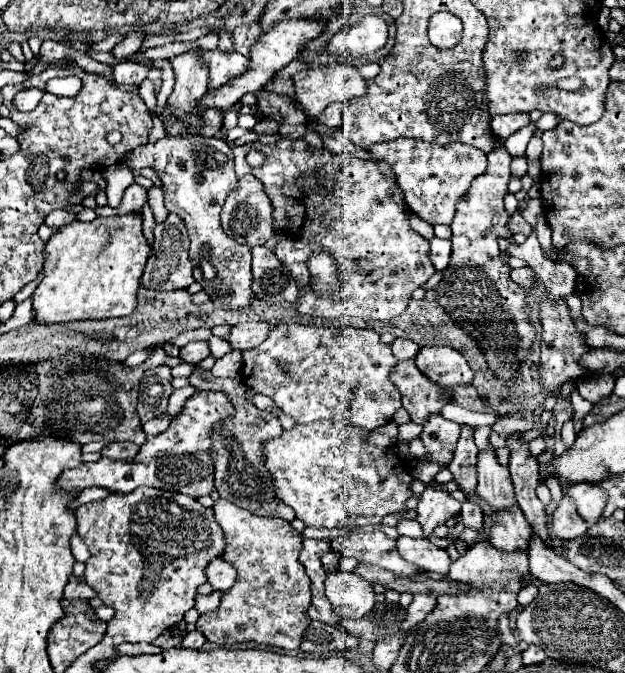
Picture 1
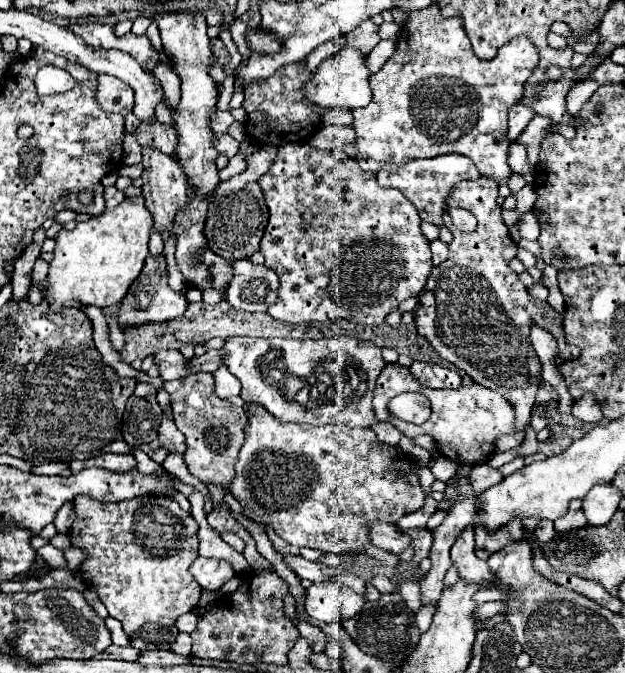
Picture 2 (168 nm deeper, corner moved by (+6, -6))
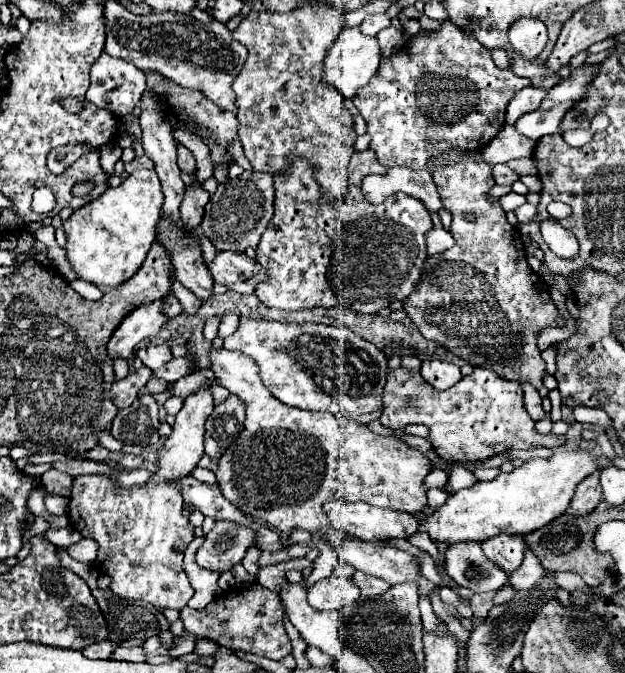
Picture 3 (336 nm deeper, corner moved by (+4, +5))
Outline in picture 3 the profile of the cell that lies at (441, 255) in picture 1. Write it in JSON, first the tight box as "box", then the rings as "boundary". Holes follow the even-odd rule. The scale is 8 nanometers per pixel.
{"box":[426,228,454,256],"boundary":[[[432,228],[430,232],[426,232],[426,246],[428,246],[428,256],[434,256],[434,254],[440,254],[440,252],[452,248],[454,238],[450,236],[448,230]]]}

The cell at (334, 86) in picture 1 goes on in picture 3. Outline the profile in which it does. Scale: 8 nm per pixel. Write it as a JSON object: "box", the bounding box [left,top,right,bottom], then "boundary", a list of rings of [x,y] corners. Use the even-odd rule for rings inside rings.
{"box":[324,26,380,98],"boundary":[[[360,26],[354,28],[342,28],[342,32],[338,34],[334,46],[330,48],[326,60],[324,60],[324,82],[336,86],[344,98],[354,98],[356,90],[362,88],[372,76],[374,72],[378,72],[380,66],[380,48],[378,48],[378,40],[364,36],[360,32]]]}

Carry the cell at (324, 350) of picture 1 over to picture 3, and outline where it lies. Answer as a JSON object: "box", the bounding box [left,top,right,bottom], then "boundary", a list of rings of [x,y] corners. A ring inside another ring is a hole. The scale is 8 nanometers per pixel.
{"box":[224,316,388,424],"boundary":[[[240,316],[238,330],[224,338],[226,350],[240,350],[260,366],[262,384],[282,404],[300,410],[326,410],[362,424],[382,414],[382,390],[388,376],[386,356],[346,328],[326,324],[286,324]]]}

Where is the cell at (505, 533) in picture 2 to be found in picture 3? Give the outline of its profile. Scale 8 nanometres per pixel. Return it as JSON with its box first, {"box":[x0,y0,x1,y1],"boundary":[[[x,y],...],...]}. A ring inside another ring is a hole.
{"box":[482,536,524,574],"boundary":[[[496,536],[482,542],[482,550],[496,566],[500,566],[506,574],[514,572],[524,560],[524,536]]]}

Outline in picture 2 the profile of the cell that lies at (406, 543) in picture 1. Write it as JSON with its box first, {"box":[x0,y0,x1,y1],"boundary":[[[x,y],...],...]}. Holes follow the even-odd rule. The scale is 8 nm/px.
{"box":[370,523,414,563],"boundary":[[[370,523],[370,541],[396,555],[398,557],[398,563],[410,563],[414,561],[414,547],[412,547],[412,537],[406,535],[406,533],[400,533],[396,531],[396,525],[392,523]]]}

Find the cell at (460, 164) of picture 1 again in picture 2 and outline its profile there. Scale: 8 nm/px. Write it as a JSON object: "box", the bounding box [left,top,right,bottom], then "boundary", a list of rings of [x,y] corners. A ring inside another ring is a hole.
{"box":[376,153,480,232],"boundary":[[[448,153],[448,155],[432,157],[432,159],[412,159],[412,161],[404,163],[404,165],[384,163],[382,169],[376,173],[376,177],[378,177],[378,183],[382,187],[394,187],[394,189],[402,191],[404,197],[408,201],[412,201],[414,207],[418,209],[422,221],[432,223],[436,227],[442,227],[442,215],[447,212],[451,216],[455,227],[464,232],[475,231],[477,220],[472,213],[462,208],[448,206],[448,195],[452,193],[456,183],[480,177],[480,171],[476,169],[476,165],[466,155]]]}

